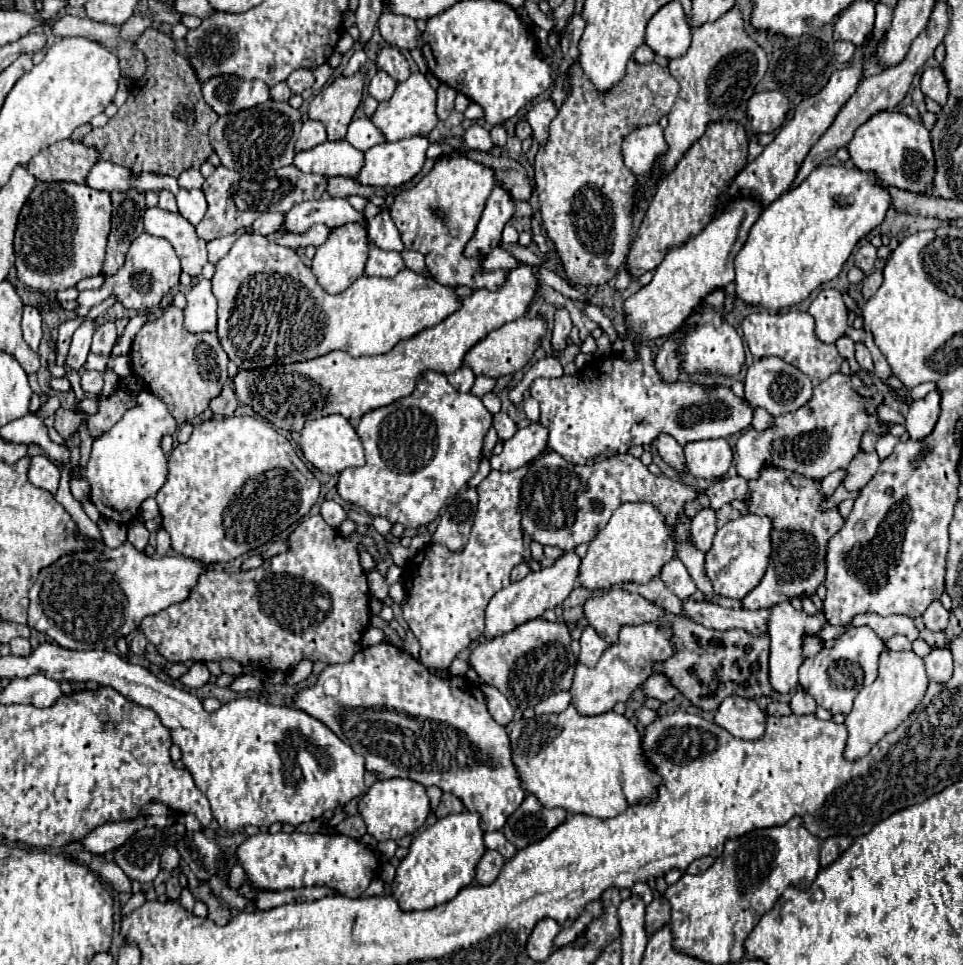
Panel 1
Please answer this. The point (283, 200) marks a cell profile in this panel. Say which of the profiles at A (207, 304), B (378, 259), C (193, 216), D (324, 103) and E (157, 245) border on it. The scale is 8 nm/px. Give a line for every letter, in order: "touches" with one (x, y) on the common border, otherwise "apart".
A: apart
B: apart
C: touches (206, 209)
D: apart
E: apart

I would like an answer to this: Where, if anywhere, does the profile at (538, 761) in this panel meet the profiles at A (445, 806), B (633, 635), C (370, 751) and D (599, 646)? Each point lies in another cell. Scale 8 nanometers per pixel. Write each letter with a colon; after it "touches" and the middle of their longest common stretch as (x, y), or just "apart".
A: apart
B: touches (588, 715)
C: touches (512, 762)
D: apart

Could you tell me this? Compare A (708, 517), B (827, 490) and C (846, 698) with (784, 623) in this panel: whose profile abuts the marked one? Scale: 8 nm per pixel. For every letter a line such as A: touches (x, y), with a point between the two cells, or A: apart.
A: apart
B: apart
C: touches (798, 671)

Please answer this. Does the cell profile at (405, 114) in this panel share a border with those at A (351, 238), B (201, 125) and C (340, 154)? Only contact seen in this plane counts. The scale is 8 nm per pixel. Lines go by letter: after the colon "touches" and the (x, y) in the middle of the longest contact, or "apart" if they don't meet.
A: apart
B: apart
C: apart

